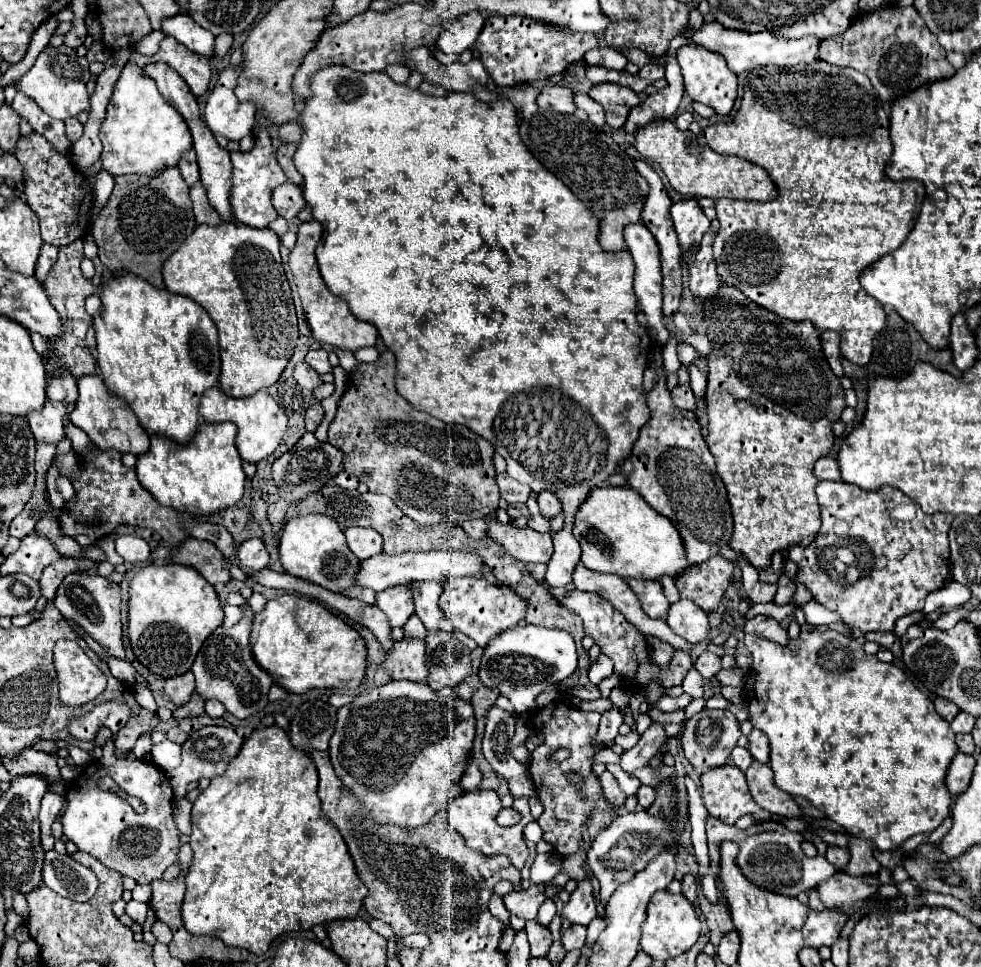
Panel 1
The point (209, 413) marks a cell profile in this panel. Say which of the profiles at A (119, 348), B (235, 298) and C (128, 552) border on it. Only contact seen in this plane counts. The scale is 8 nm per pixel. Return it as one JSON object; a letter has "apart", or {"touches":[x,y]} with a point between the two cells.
{"A":{"touches":[200,400]},"B":{"touches":[239,397]},"C":"apart"}

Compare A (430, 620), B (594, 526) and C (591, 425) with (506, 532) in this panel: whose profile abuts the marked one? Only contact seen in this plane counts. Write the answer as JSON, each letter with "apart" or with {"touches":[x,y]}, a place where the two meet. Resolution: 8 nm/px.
{"A":"apart","B":"apart","C":{"touches":[553,548]}}

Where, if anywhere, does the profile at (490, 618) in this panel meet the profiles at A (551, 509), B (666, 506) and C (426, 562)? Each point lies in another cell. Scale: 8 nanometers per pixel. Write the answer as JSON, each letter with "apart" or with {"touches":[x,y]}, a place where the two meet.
{"A":"apart","B":"apart","C":{"touches":[461,577]}}

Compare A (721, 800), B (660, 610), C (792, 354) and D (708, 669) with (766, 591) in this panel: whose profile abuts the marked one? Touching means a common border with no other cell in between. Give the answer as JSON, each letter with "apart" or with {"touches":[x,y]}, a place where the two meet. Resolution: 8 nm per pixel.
{"A":"apart","B":"apart","C":{"touches":[748,562]},"D":"apart"}

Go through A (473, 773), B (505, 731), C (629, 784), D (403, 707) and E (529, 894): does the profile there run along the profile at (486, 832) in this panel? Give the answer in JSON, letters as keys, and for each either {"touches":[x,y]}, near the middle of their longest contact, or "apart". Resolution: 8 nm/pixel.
{"A":{"touches":[470,790]},"B":{"touches":[521,798]},"C":"apart","D":{"touches":[453,800]},"E":"apart"}

